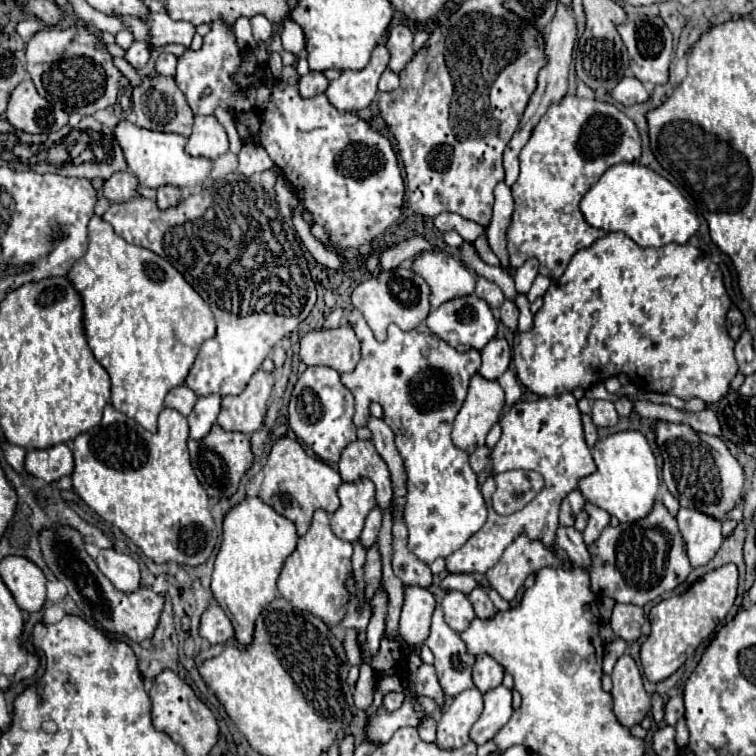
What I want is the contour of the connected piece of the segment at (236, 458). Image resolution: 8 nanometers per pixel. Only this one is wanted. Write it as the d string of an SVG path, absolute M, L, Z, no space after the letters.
M217 424L213 426L207 438L189 440L189 452L191 452L191 462L193 462L193 468L195 468L195 474L201 486L215 500L231 498L239 490L241 478L247 474L247 470L253 464L253 452L251 452L249 438L241 432L225 432Z

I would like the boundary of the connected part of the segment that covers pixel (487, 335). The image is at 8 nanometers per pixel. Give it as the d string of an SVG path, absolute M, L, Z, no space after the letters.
M475 294L449 300L441 308L431 310L425 324L429 326L429 330L435 336L445 340L447 344L451 344L459 352L467 352L471 348L483 350L483 346L497 334L497 320L495 320L489 304L485 300L479 300Z

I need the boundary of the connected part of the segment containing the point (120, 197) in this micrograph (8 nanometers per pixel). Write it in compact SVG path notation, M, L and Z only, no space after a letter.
M117 172L103 184L103 194L109 202L119 204L137 196L139 182L131 172Z

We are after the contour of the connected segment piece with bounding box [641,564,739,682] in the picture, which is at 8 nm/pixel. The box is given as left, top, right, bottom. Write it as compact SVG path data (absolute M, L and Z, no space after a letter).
M727 564L727 566L721 566L719 570L705 574L685 594L661 600L657 606L653 606L649 614L651 634L647 642L641 646L643 672L649 682L661 682L669 678L695 654L697 646L715 632L717 624L725 620L725 616L735 604L737 580L739 580L737 566Z

